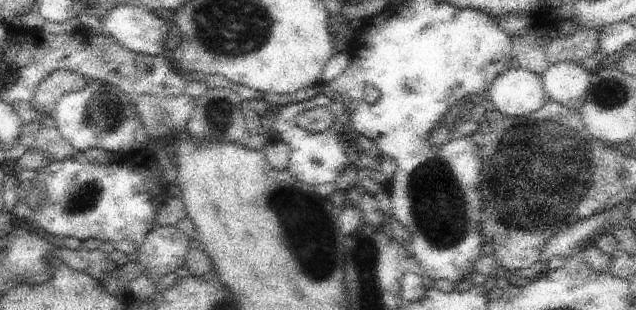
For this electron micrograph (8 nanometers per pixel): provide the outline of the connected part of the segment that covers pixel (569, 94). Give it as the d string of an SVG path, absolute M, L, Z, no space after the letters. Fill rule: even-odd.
M559 61L549 65L541 78L552 101L579 110L592 88L593 74L580 63Z

